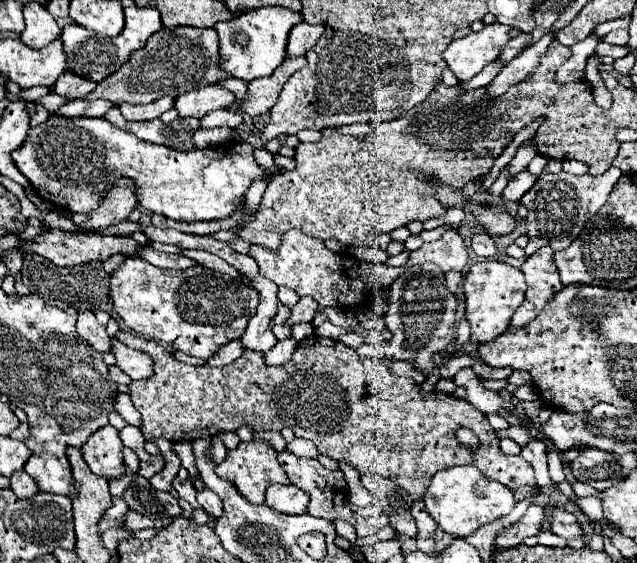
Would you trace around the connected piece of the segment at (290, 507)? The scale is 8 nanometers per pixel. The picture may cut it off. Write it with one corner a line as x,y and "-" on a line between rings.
270,484
266,490
266,504
282,514
304,514
310,496
298,486

